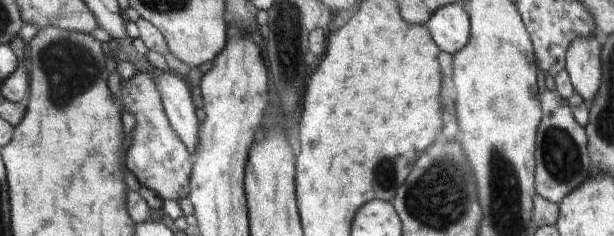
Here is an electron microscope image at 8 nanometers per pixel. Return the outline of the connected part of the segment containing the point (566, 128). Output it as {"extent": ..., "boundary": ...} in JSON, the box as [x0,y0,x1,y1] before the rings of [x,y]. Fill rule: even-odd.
{"extent":[537,85,594,204],"boundary":[[[543,85],[541,110],[537,134],[537,194],[553,204],[561,204],[567,194],[590,179],[590,169],[594,163],[590,157],[589,136],[586,129],[577,124],[568,101],[561,98],[557,89],[548,90]]]}

